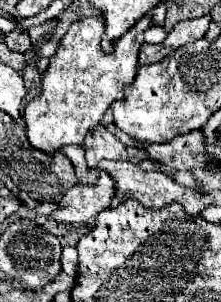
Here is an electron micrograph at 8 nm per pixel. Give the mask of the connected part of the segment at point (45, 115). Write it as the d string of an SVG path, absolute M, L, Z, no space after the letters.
M88 16L74 20L64 34L60 48L50 58L50 66L42 76L42 96L28 102L24 110L26 136L30 144L46 154L60 150L66 144L82 144L86 132L100 124L114 100L120 100L122 88L134 82L138 70L138 52L144 44L144 30L152 26L146 16L132 30L114 42L114 52L104 54L100 42L104 36L104 16Z

